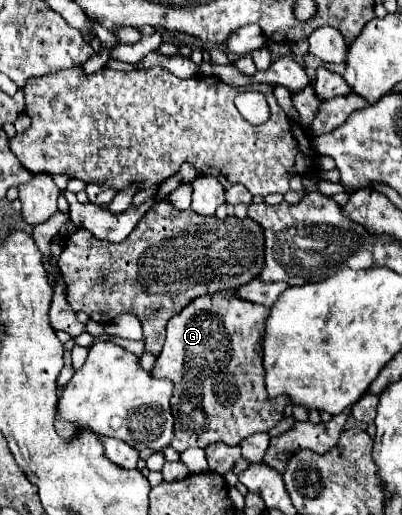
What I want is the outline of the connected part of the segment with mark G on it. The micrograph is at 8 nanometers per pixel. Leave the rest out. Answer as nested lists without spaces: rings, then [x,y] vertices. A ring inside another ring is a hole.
[[[227,289],[221,293],[213,293],[207,297],[197,297],[187,305],[179,315],[169,319],[167,337],[163,343],[163,351],[159,353],[155,367],[151,369],[153,377],[169,379],[173,383],[171,397],[171,413],[175,417],[175,437],[171,447],[177,453],[183,453],[191,447],[207,447],[211,443],[227,443],[239,445],[239,441],[247,439],[253,433],[269,431],[285,417],[287,397],[277,397],[275,401],[267,401],[265,381],[263,381],[263,321],[267,319],[267,307],[251,305],[249,301],[239,301],[231,297],[235,289]]]

